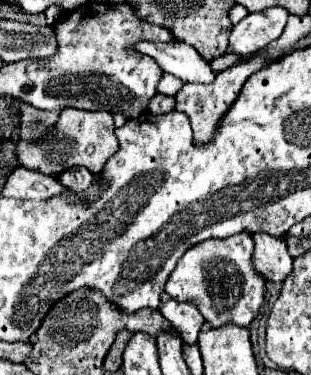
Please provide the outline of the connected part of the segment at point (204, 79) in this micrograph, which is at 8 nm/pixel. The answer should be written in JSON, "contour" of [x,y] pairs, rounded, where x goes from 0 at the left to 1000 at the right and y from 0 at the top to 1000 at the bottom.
{"contour":[[[457,107],[431,123],[431,133],[482,149],[527,192],[579,208],[585,219],[630,219],[630,224],[688,219],[688,192],[675,187],[669,165],[656,165],[656,155],[592,112]]]}

